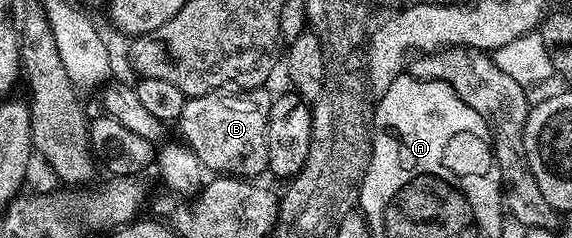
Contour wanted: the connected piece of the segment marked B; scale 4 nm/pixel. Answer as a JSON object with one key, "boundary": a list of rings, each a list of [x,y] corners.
{"boundary":[[[267,88],[253,90],[239,90],[238,92],[216,92],[214,94],[202,94],[196,98],[187,98],[185,108],[181,108],[181,116],[177,123],[177,129],[183,133],[186,149],[195,154],[200,167],[215,170],[211,172],[223,172],[226,166],[236,162],[248,170],[251,176],[264,173],[267,170],[267,125],[269,124],[269,108],[273,101],[273,94]]]}

